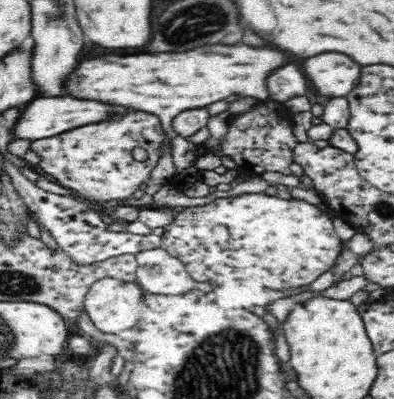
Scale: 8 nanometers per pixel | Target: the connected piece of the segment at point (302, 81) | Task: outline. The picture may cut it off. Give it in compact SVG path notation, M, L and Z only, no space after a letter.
M295 66L281 68L273 78L269 78L268 99L285 103L299 96L307 96L311 90L309 78Z

